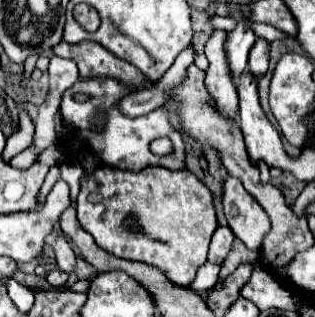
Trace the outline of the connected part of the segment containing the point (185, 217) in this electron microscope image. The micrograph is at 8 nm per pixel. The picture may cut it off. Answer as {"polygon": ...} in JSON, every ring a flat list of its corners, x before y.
{"polygon":[[98,167,92,175,82,179,76,211,80,225,94,237,98,247,122,259,148,263,160,269,170,281,180,287,190,287,198,267,206,263,208,243,218,227,210,189,190,171,170,171,164,167,146,167,140,173]]}

